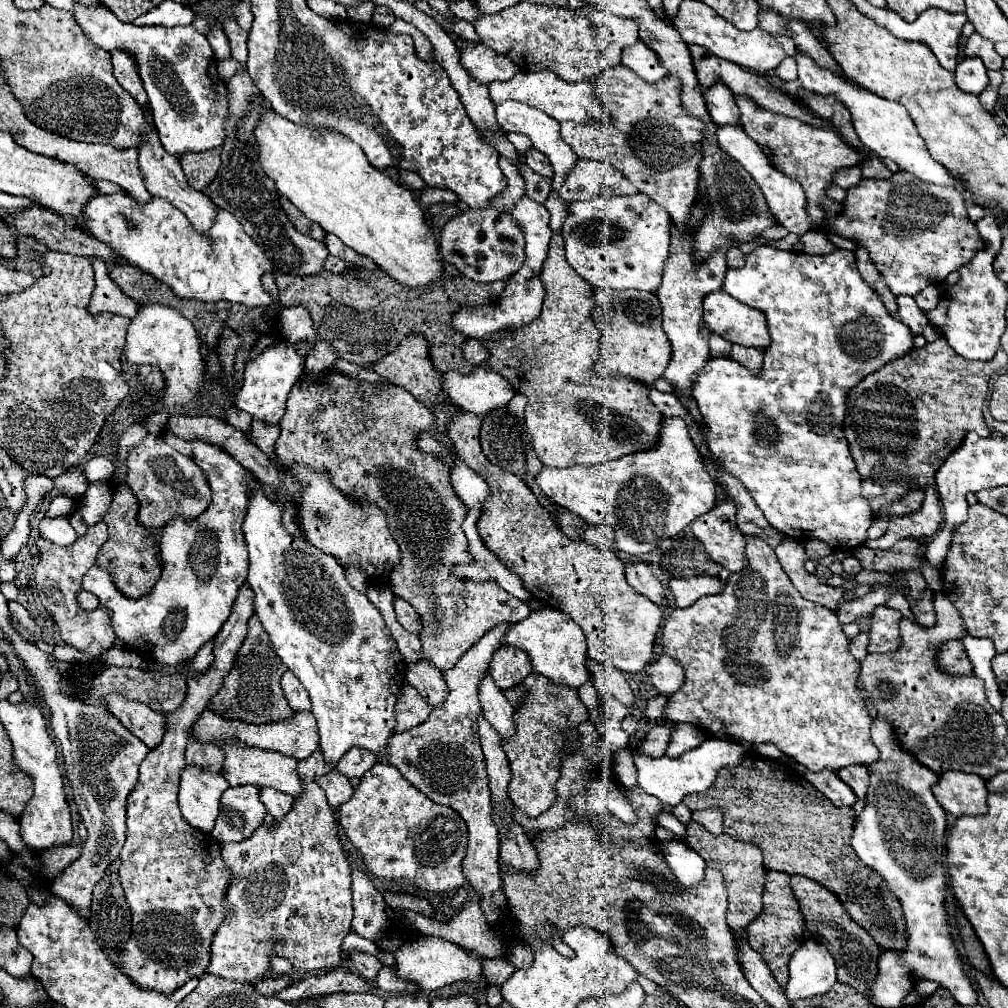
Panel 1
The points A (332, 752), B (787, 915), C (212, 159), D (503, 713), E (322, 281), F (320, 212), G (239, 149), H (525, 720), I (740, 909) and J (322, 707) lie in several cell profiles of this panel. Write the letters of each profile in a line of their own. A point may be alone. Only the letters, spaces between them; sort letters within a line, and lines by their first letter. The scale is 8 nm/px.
A J
B
C
D
E
F
G
H
I

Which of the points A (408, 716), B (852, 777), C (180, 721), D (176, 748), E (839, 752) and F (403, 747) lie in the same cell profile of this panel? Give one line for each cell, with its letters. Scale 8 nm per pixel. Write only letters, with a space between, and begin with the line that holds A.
A
B
C D
E
F

